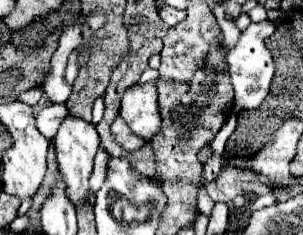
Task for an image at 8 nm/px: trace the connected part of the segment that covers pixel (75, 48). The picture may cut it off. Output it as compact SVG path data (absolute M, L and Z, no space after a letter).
M76 22L64 30L58 40L58 48L50 58L50 70L42 82L42 90L54 104L64 104L72 92L72 84L78 76L78 54L82 46L82 22Z

